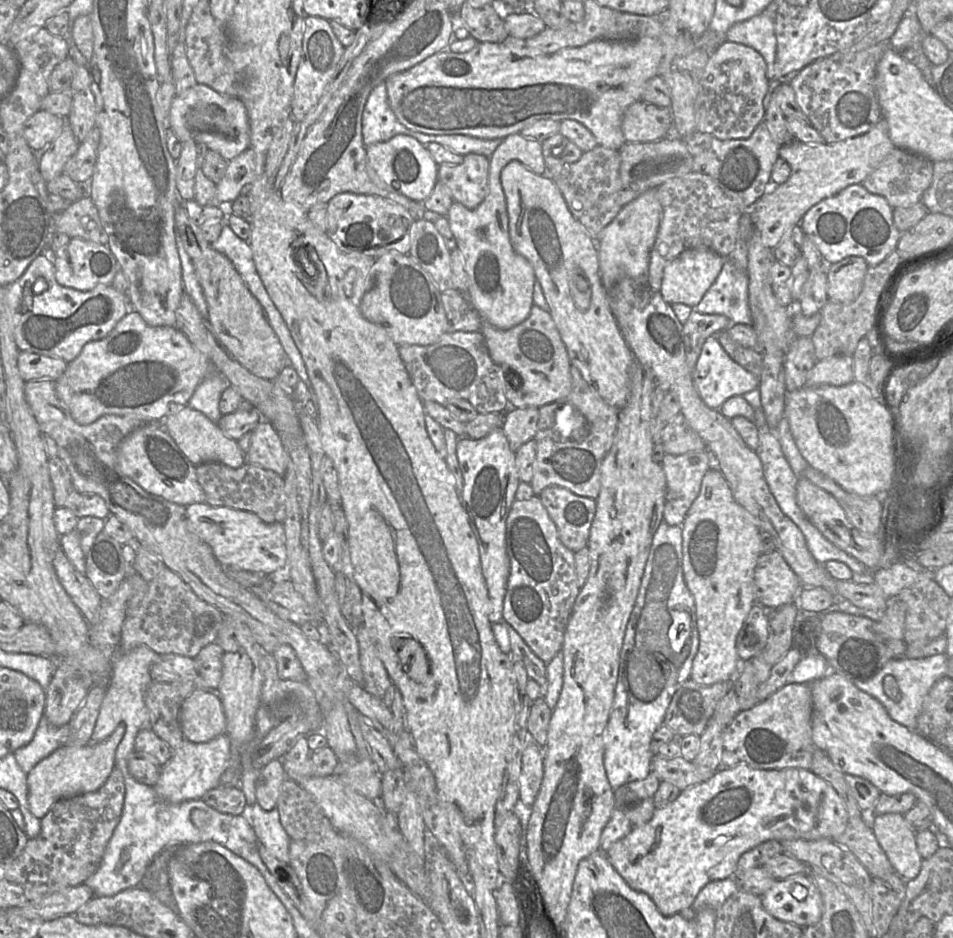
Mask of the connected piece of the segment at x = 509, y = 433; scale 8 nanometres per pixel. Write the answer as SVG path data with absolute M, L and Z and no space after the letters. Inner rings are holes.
M512 408L503 414L501 431L515 452L524 443L534 440L537 432L539 411L537 408Z

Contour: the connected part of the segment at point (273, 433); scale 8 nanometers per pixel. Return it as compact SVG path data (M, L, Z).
M262 420L251 431L250 446L246 453L246 463L260 466L284 476L289 465L289 455L274 426Z

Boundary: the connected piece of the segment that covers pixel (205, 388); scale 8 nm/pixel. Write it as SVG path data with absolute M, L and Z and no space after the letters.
M214 371L198 385L187 406L217 423L223 416L219 410L221 395L229 387L230 384L224 375Z

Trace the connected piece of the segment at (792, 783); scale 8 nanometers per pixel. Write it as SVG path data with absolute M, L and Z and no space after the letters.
M736 765L734 767L721 767L706 781L681 791L675 801L655 809L650 821L642 825L634 825L631 832L623 839L613 843L609 848L603 848L609 862L625 882L634 890L648 895L658 910L665 916L680 913L692 906L701 889L709 882L733 877L737 871L738 860L741 855L768 840L819 840L828 839L834 842L834 838L840 836L848 823L848 812L843 799L837 791L825 780L804 768L787 768L783 770L758 769L749 765Z

